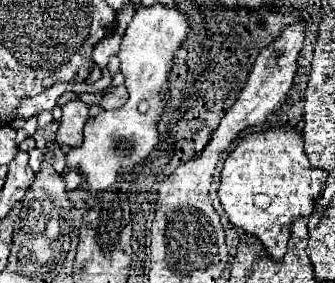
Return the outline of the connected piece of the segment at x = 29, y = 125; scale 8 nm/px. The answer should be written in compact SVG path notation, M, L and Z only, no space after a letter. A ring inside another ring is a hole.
M32 115L26 123L24 123L24 127L22 129L18 129L18 137L16 137L16 141L20 143L22 139L26 139L26 137L30 137L30 135L34 135L34 131L36 131L36 121L38 121L38 117L36 115Z

